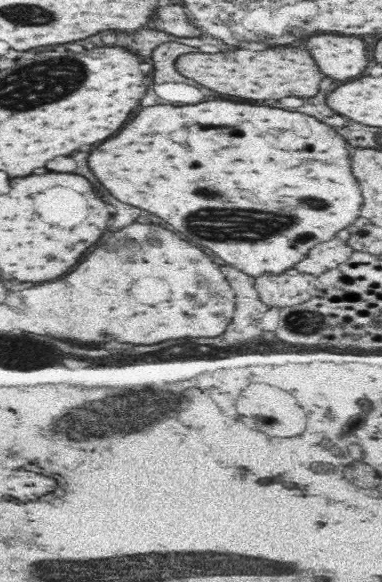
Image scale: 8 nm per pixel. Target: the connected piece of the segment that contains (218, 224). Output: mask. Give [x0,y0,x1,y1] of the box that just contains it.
[87,100,363,278]

